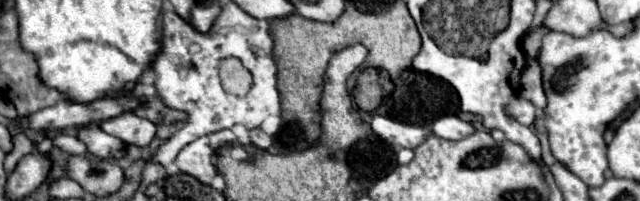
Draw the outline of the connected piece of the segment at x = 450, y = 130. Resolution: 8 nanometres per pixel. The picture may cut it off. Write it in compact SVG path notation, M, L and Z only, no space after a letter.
M446 115L446 117L440 117L432 123L432 131L434 131L436 137L458 141L458 139L464 139L464 137L472 135L476 129L474 129L472 123L462 121L456 115Z

